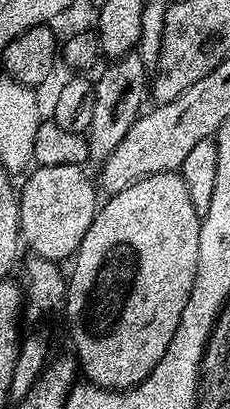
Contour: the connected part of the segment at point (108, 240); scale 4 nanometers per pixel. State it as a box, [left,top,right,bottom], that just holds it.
[66,172,202,390]

